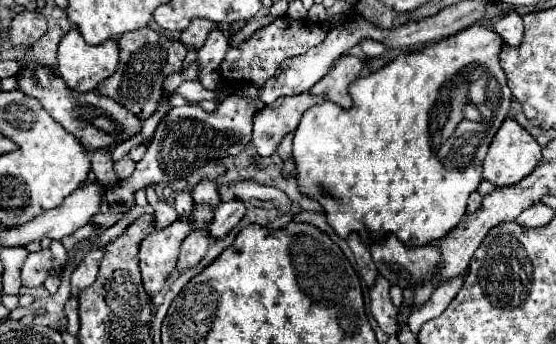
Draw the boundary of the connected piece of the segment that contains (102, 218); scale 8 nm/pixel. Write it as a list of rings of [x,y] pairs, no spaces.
[[[113,209],[113,213],[97,213],[97,215],[93,217],[93,221],[95,221],[99,227],[109,227],[109,225],[113,225],[113,223],[119,221],[119,211]]]

